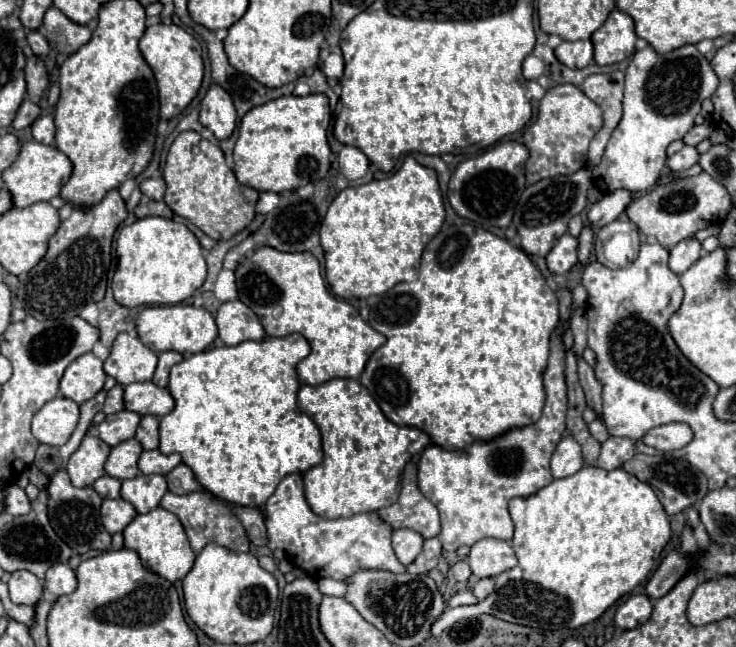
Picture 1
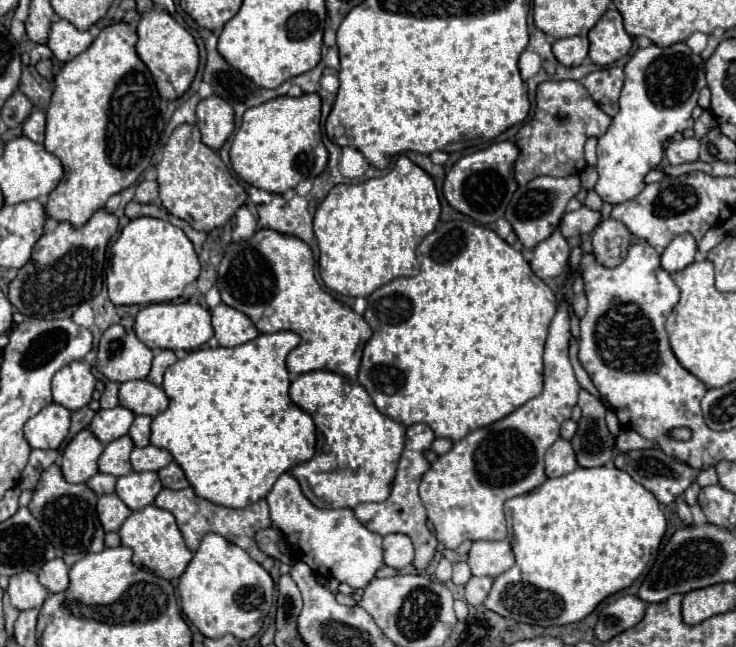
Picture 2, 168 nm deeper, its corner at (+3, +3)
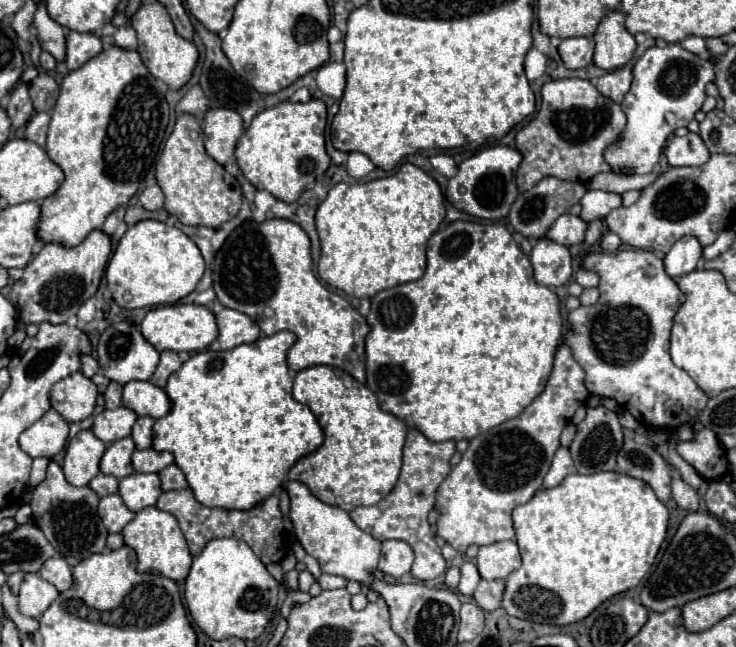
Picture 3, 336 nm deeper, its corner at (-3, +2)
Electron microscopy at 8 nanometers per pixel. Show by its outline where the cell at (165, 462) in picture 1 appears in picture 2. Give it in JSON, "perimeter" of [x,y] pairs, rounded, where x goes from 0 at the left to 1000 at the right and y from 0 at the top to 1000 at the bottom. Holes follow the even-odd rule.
{"perimeter":[[[201,688],[201,691],[185,691],[177,703],[177,716],[182,728],[217,728],[234,713],[234,703],[226,694]]]}

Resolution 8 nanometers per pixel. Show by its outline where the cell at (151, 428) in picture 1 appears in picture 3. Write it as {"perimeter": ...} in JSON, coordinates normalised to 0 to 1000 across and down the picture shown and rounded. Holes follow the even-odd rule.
{"perimeter":[[[188,646],[182,662],[179,662],[179,680],[185,683],[185,692],[207,692],[207,658],[209,646]]]}

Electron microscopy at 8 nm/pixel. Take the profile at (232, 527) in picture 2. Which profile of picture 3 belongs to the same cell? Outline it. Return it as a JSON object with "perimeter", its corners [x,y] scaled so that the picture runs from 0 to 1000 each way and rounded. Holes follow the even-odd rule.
{"perimeter":[[[258,754],[220,760],[212,782],[217,788],[239,798],[245,819],[250,822],[250,828],[255,835],[255,847],[258,847],[261,859],[269,859],[274,853],[274,847],[283,841],[283,835],[304,832],[304,828],[332,835],[359,872],[380,869],[389,859],[389,850],[386,850],[386,804],[383,804],[383,791],[378,785],[378,767],[375,764],[370,764],[367,770],[361,770],[359,776],[353,776],[351,782],[345,782],[342,788],[334,788],[334,791],[274,782],[264,770],[264,760]]]}

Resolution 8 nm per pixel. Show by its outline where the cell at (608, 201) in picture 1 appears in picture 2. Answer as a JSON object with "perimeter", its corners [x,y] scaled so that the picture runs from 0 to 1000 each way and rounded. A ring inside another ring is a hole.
{"perimeter":[[[788,320],[777,329],[766,329],[758,357],[774,369],[774,366],[785,366],[785,363],[796,363],[802,357],[807,357],[807,351],[815,345],[815,329],[804,326],[799,320]]]}

